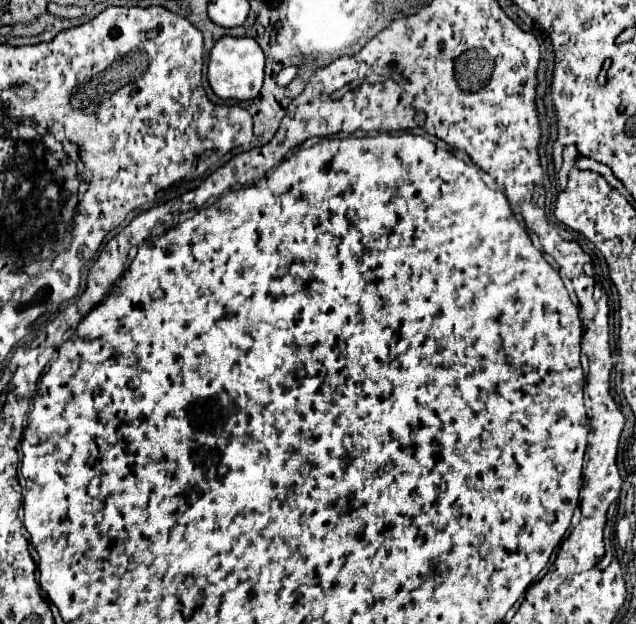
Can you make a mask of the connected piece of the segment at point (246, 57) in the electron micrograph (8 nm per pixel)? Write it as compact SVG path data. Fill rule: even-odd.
M225 35L211 49L207 65L207 81L217 97L247 101L255 99L263 85L263 67L265 67L265 55L255 39Z

